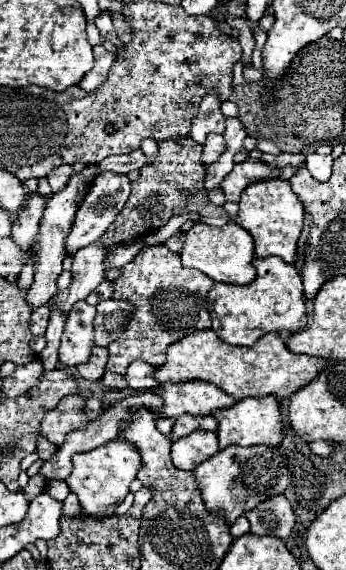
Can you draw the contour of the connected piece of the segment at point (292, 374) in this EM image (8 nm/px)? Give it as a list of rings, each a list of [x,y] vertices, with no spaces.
[[[200,330],[168,346],[166,356],[168,356],[166,364],[156,368],[156,380],[160,384],[204,380],[224,390],[236,402],[246,396],[270,396],[270,394],[276,398],[290,398],[296,390],[312,382],[318,376],[318,372],[328,366],[324,358],[292,354],[282,342],[278,332],[262,336],[252,348],[242,348],[222,342],[214,330]]]

